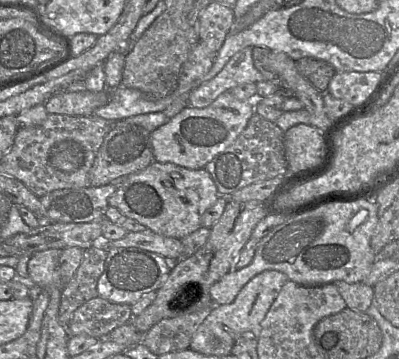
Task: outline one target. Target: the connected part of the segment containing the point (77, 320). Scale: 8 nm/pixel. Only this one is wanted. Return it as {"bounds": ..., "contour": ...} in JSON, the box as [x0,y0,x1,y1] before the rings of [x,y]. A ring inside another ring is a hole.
{"bounds":[67,296,133,339],"contour":[[[98,296],[75,310],[67,331],[69,336],[85,334],[105,339],[112,330],[133,318],[130,305],[112,303]]]}

